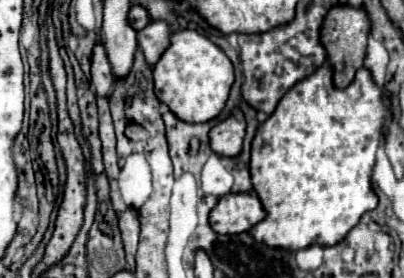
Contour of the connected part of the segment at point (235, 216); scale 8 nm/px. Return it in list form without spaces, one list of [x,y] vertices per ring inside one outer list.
[[[228,193],[222,195],[216,207],[210,211],[210,227],[220,235],[236,235],[248,231],[252,225],[264,219],[260,199],[252,193]]]

